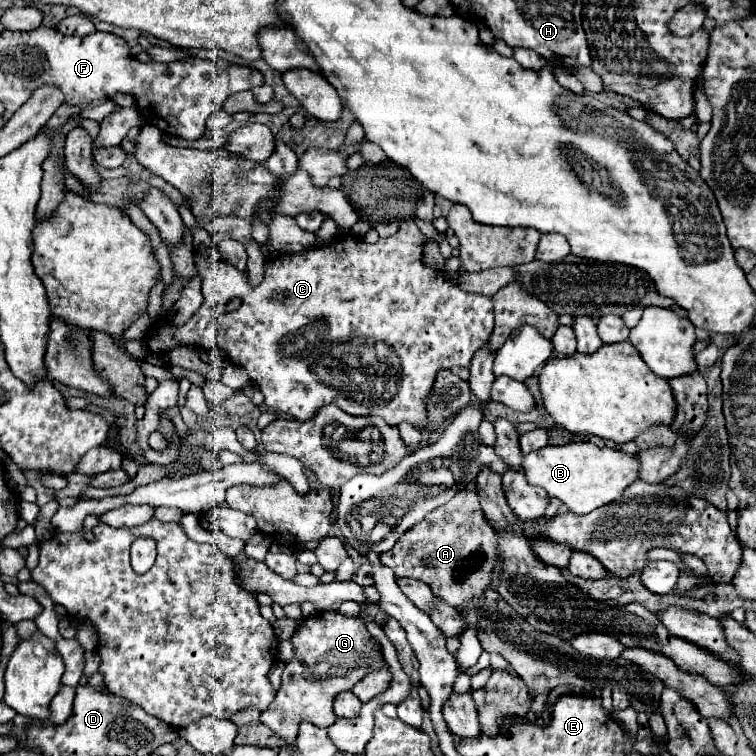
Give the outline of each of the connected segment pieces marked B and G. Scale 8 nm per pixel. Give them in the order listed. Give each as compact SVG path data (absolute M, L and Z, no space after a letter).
M589 441L547 445L543 449L531 451L527 457L523 457L523 473L531 485L543 487L549 497L561 499L577 515L587 515L601 505L617 501L631 483L641 479L637 455L627 455L609 447L597 447Z
M321 611L305 619L291 637L293 647L299 651L295 659L287 663L277 697L261 713L261 723L279 733L285 743L295 743L301 721L311 721L319 727L333 725L337 719L333 713L337 693L351 689L367 671L383 665L381 655L369 647L369 641L371 635L357 617L349 619L337 611Z

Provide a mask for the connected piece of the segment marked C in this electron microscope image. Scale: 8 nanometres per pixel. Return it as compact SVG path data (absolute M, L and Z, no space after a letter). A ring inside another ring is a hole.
M407 219L407 221L401 221L399 230L395 234L380 238L371 245L365 241L337 241L331 247L315 247L315 249L307 249L303 253L283 255L281 259L269 259L264 263L265 277L263 277L261 285L257 285L257 287L253 287L249 283L247 269L239 271L235 265L231 265L223 259L217 261L213 257L205 257L201 253L195 253L193 259L195 259L197 273L201 277L201 291L203 291L201 307L183 325L173 325L167 315L159 317L151 325L151 331L147 333L147 347L151 353L163 353L163 355L167 355L171 349L181 347L181 345L195 345L199 349L223 349L231 357L231 363L243 367L247 371L249 379L261 389L261 393L265 395L265 405L269 409L273 409L277 413L285 413L297 421L309 421L315 417L319 407L323 407L327 403L335 403L337 407L341 407L343 411L347 411L351 415L379 415L389 425L399 425L401 421L407 421L413 427L421 429L425 425L425 403L423 401L433 387L437 371L449 369L453 365L469 367L473 353L483 345L483 341L489 341L491 331L493 331L493 301L485 295L465 293L459 285L451 285L451 281L447 281L447 277L441 271L427 267L421 261L423 243L425 243L425 237L417 229L415 221ZM233 297L241 297L243 303L237 311L229 313L225 309L225 303Z

